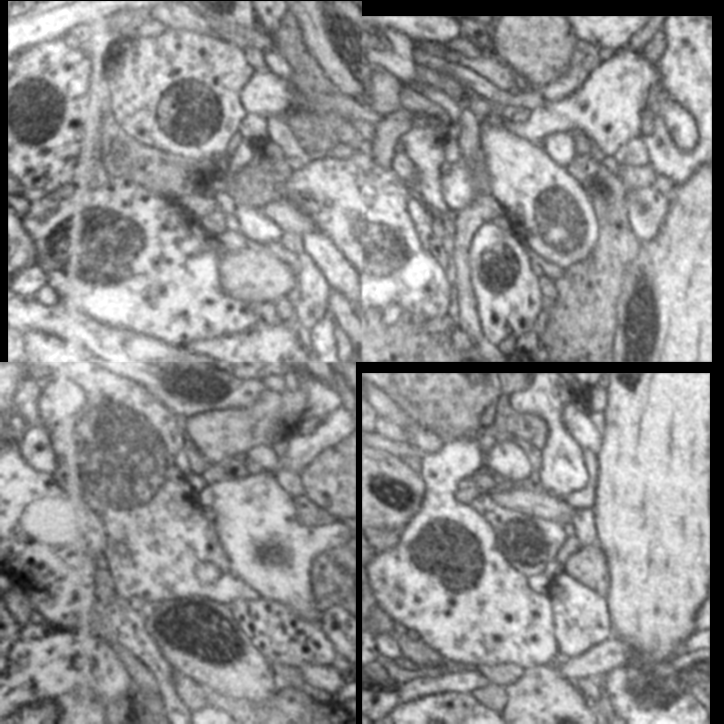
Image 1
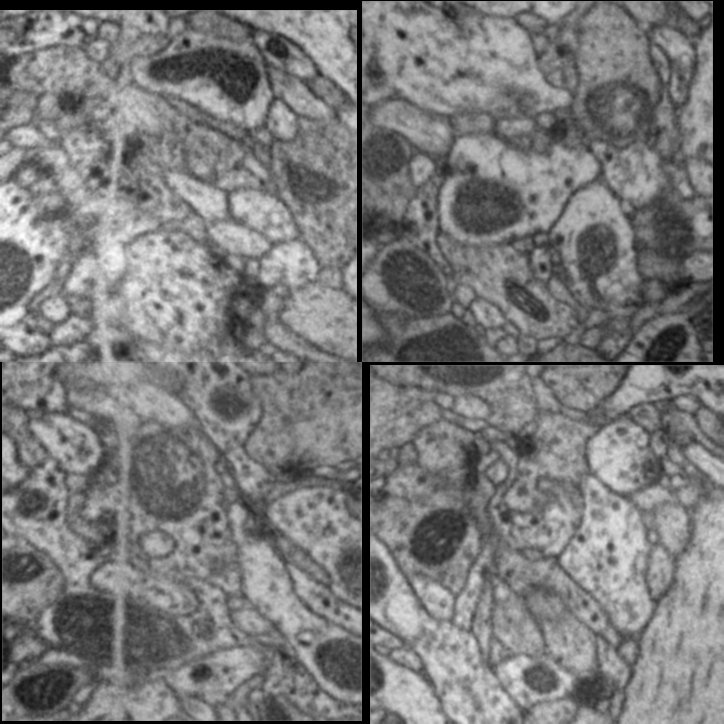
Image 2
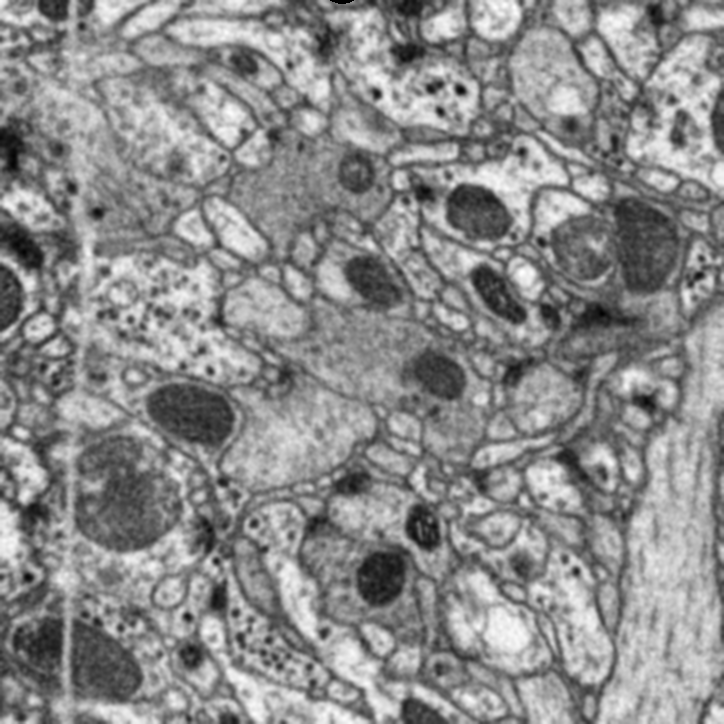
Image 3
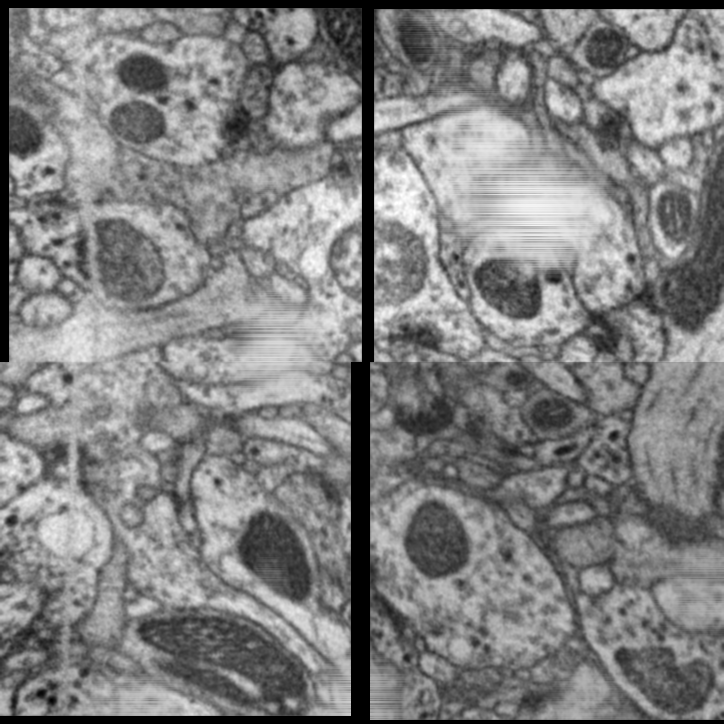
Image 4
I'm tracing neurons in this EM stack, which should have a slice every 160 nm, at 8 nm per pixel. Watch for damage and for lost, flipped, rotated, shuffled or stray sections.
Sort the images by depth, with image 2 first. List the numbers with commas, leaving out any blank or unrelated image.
2, 3, 1, 4

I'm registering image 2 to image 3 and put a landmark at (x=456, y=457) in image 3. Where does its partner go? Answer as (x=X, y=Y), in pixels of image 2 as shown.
(x=512, y=432)

